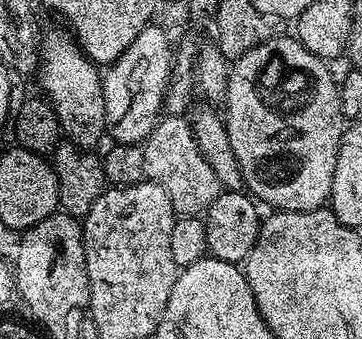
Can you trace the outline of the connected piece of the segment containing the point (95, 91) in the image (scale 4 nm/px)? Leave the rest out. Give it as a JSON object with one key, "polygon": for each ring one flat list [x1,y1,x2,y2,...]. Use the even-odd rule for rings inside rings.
{"polygon":[[66,30,46,32,41,41,48,47,40,54,37,76,41,81,42,94,58,117,62,134,79,148,96,148,95,145,106,134,103,82,98,66,84,56,74,36]]}

